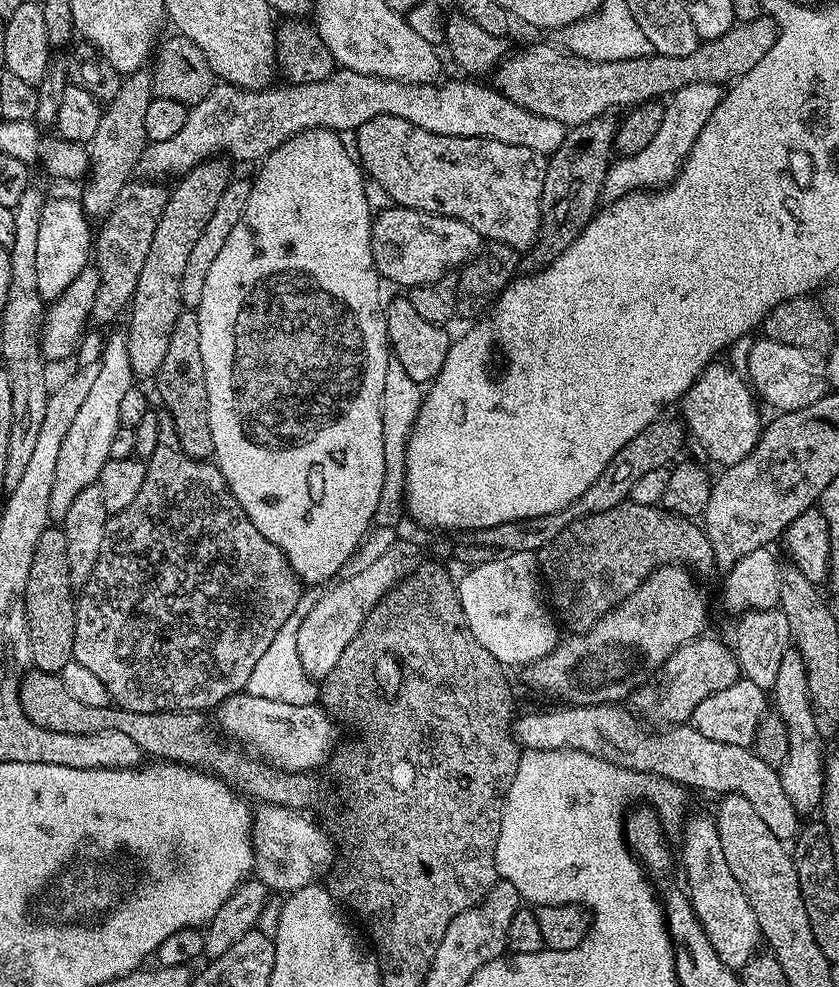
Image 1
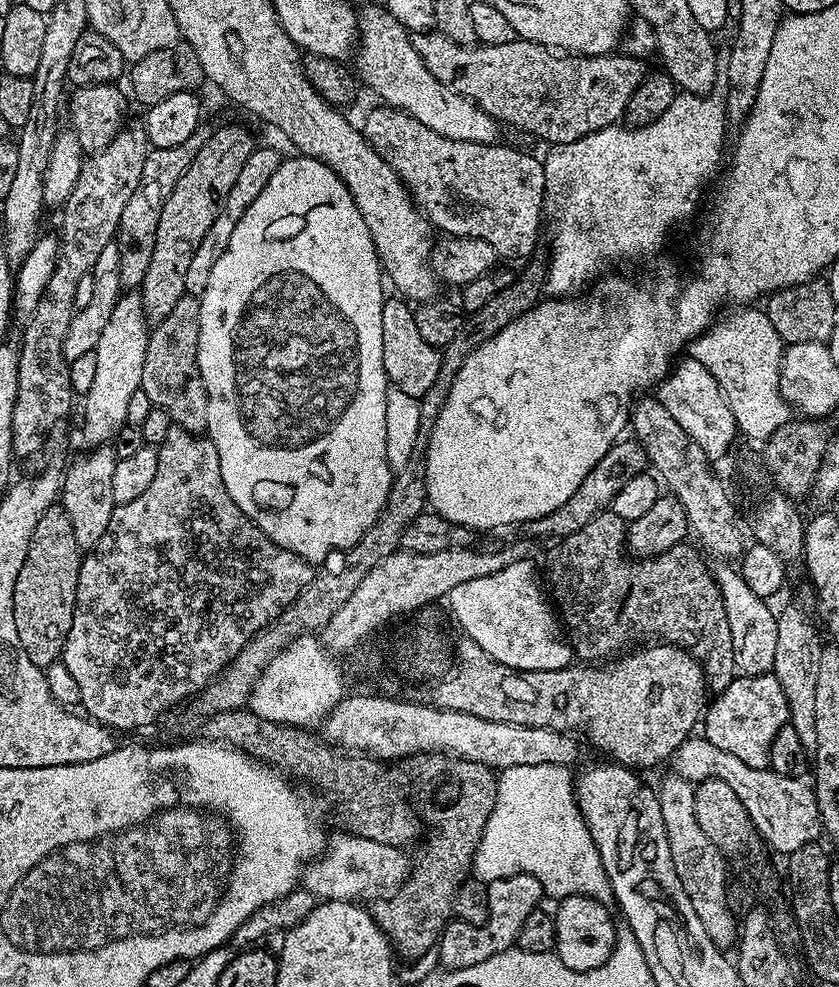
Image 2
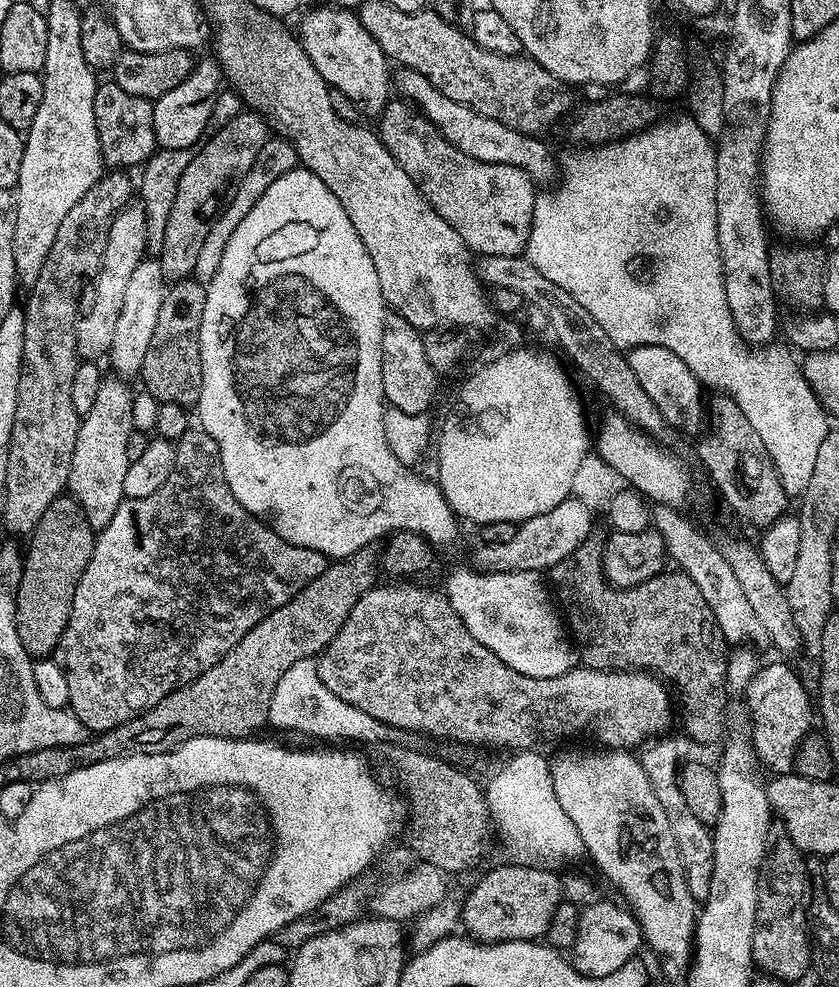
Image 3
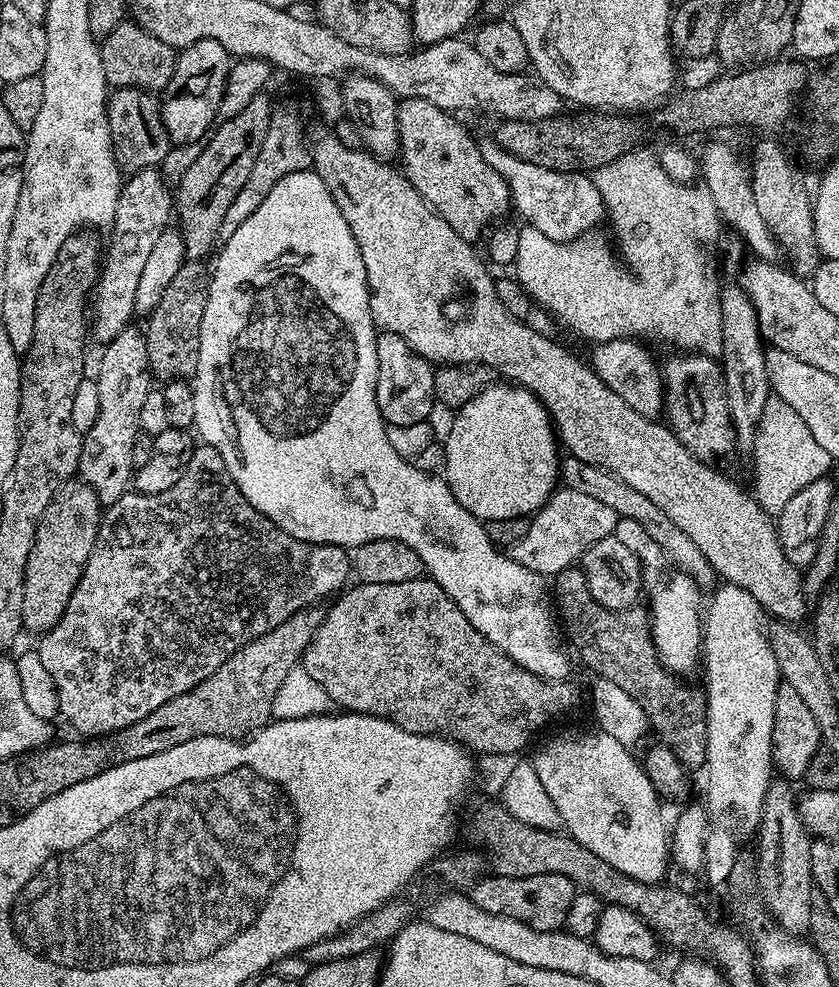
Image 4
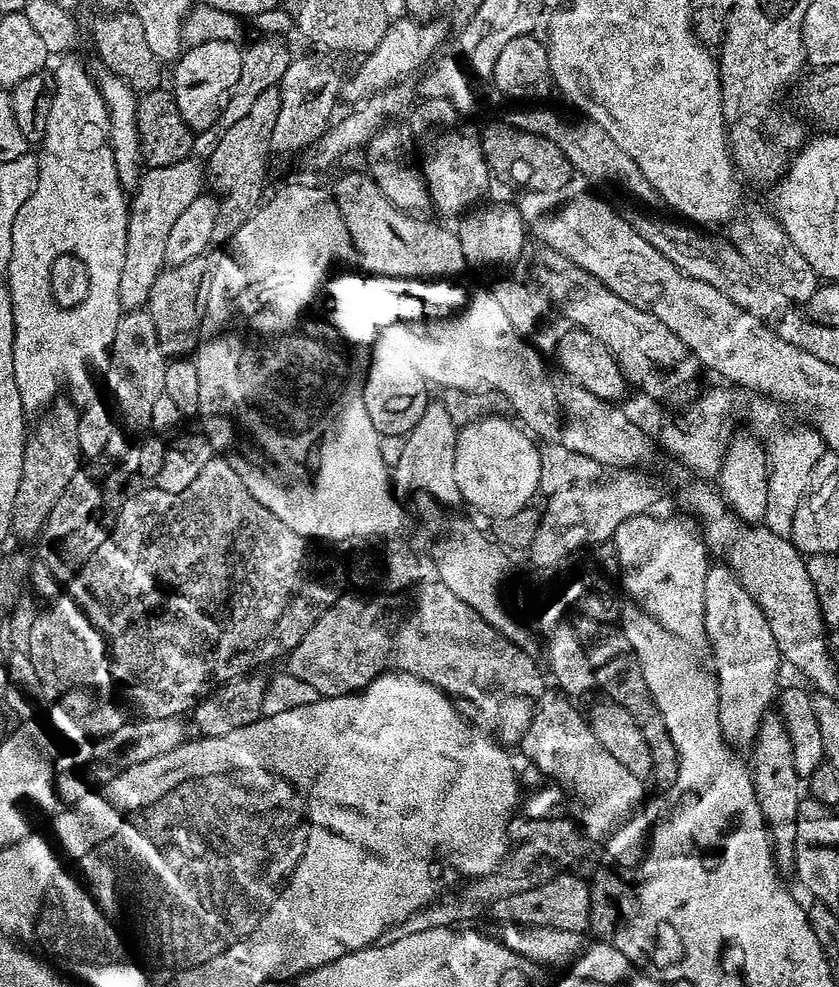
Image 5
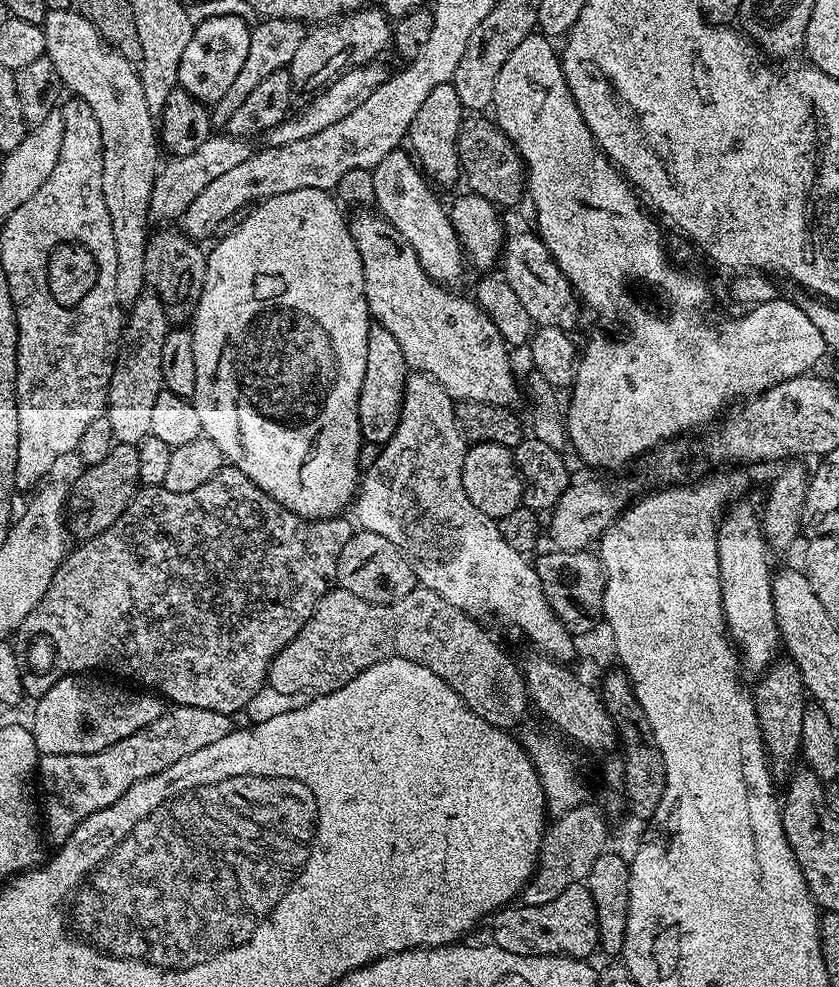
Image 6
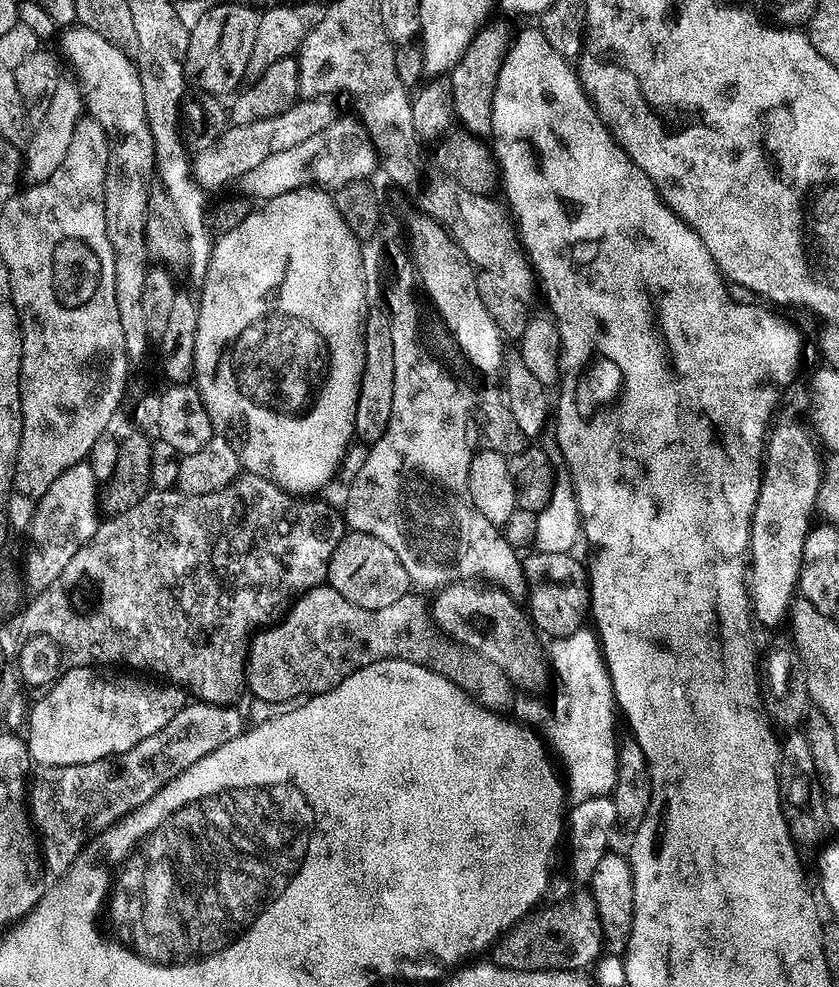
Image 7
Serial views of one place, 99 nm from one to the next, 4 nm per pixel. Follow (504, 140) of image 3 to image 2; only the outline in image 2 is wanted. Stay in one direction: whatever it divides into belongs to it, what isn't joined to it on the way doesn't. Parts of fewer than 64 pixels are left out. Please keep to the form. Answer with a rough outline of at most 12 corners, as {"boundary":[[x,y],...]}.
{"boundary":[[384,6],[358,12],[359,79],[458,142],[501,125],[442,86]]}

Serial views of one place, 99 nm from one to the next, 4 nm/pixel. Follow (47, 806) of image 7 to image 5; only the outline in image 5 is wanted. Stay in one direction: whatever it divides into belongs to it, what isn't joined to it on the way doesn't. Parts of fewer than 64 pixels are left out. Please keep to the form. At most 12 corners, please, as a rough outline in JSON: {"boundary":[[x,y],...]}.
{"boundary":[[136,718],[54,760],[54,792],[75,805],[130,766],[189,739],[183,719]]}

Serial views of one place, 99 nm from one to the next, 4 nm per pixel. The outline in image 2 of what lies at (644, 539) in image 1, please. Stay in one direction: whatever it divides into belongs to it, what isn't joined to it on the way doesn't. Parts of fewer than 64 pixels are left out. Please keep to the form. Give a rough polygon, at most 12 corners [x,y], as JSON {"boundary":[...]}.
{"boundary":[[611,510],[542,572],[573,653],[643,636],[684,648],[713,693],[738,675],[701,549],[624,557]]}

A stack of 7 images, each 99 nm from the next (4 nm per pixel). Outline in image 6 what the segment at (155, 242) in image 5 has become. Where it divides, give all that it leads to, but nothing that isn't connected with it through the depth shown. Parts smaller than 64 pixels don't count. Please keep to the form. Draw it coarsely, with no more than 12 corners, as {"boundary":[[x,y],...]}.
{"boundary":[[212,134],[156,173],[148,215],[176,222],[186,206],[254,151]]}

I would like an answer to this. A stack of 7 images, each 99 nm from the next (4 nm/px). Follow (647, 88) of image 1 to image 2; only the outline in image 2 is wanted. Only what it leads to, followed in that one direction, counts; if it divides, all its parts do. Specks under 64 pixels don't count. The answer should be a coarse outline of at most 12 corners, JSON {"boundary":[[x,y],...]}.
{"boundary":[[412,44],[442,86],[549,145],[613,127],[639,56]]}

